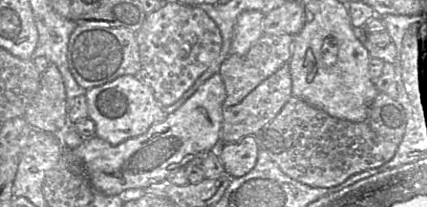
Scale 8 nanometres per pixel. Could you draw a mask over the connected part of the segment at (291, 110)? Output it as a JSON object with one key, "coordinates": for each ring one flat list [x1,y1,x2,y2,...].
{"coordinates":[[378,92,369,107,366,118,360,122,333,117,292,95,277,116,254,137,259,149,266,151,289,177,313,187,333,187,358,172,379,167,390,160,401,142,404,131,405,111,394,98,382,92]]}

